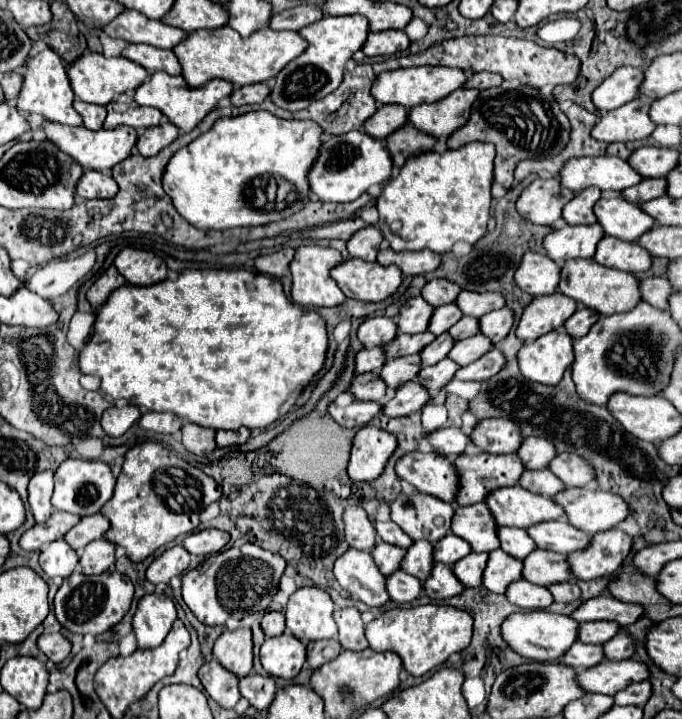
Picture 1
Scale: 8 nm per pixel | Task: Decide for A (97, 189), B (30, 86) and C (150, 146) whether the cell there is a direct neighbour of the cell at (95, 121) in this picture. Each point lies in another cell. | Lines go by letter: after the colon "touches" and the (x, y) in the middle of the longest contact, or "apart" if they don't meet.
A: apart
B: touches (78, 112)
C: apart

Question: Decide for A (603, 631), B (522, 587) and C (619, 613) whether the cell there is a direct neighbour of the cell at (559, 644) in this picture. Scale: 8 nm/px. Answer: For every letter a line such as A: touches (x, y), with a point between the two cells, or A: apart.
A: touches (578, 632)
B: touches (534, 610)
C: touches (574, 619)

